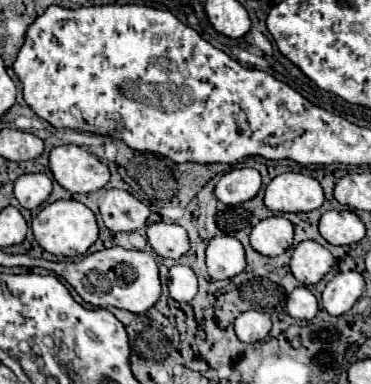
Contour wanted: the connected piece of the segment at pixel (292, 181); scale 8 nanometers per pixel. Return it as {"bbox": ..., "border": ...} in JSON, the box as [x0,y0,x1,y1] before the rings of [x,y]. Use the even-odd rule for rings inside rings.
{"bbox":[264,172,324,212],"border":[[[286,172],[276,176],[264,194],[264,204],[272,212],[310,212],[324,202],[322,186],[300,172]]]}

